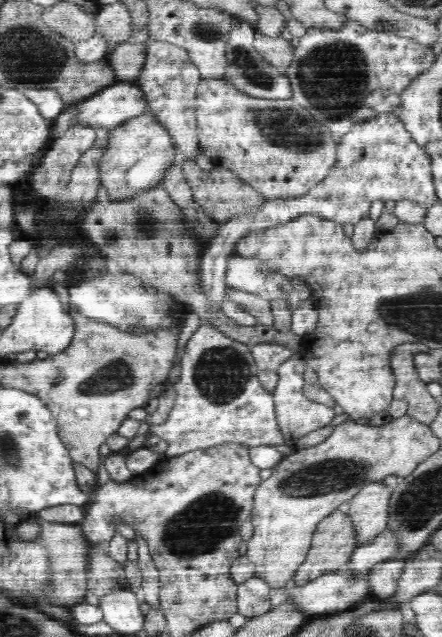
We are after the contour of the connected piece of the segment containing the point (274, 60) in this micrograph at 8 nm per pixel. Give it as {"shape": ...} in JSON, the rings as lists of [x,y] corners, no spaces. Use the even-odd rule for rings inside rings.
{"shape":[[[255,32],[256,52],[272,66],[275,66],[282,74],[288,70],[294,58],[294,49],[290,41],[286,41],[281,36],[270,38],[259,32]]]}

